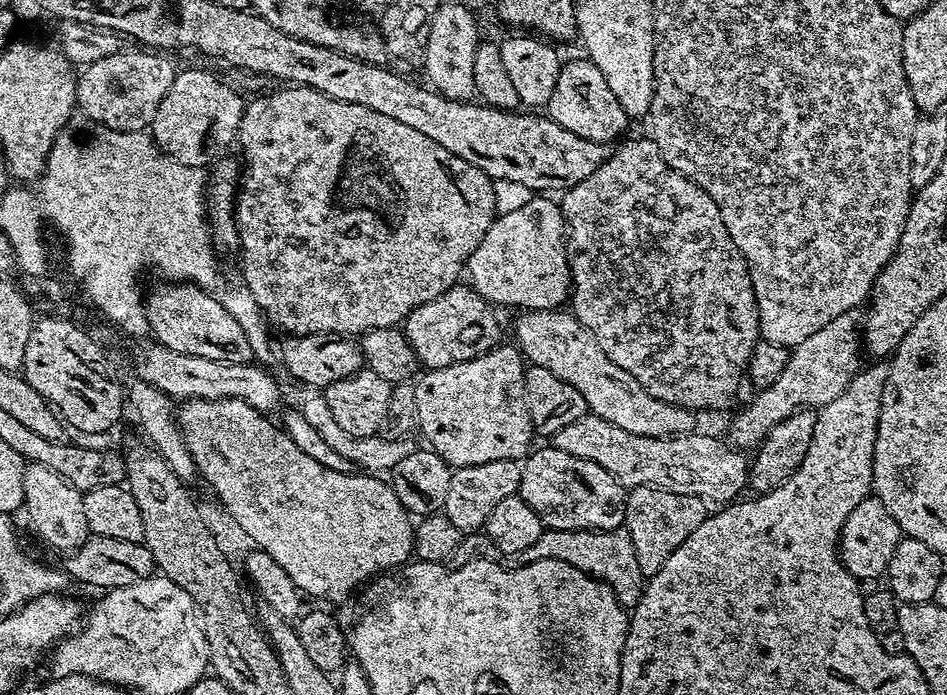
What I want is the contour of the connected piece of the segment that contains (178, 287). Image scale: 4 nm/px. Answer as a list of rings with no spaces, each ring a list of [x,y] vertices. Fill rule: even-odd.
[[[164,282],[161,285],[161,288],[147,293],[144,301],[148,331],[154,337],[155,343],[170,350],[178,350],[178,354],[227,360],[229,364],[253,363],[248,333],[244,332],[242,326],[238,326],[236,318],[220,305],[219,299],[187,282]]]

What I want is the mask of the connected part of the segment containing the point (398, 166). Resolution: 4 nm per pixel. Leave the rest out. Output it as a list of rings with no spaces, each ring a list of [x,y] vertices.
[[[280,86],[269,96],[256,96],[244,106],[238,133],[239,155],[242,157],[242,183],[236,193],[236,229],[240,239],[240,272],[244,275],[243,287],[254,294],[261,312],[273,325],[288,332],[289,337],[309,336],[323,332],[341,338],[356,338],[379,328],[403,325],[404,319],[418,306],[438,298],[446,290],[457,287],[473,250],[482,242],[486,230],[498,213],[494,206],[492,177],[478,170],[470,162],[450,154],[446,146],[438,146],[426,134],[418,134],[403,122],[394,122],[386,114],[378,114],[366,106],[347,104],[329,96],[323,96],[313,88]]]

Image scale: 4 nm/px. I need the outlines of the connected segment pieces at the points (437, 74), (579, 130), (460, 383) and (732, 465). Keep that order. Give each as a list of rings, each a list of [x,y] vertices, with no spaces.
[[[444,2],[430,22],[430,38],[426,38],[422,69],[428,75],[427,83],[448,100],[468,102],[476,96],[474,54],[482,42],[476,16],[477,13],[462,2]]]
[[[587,58],[572,60],[569,64],[567,61],[561,67],[558,82],[554,82],[554,94],[550,94],[546,105],[546,115],[558,126],[570,130],[570,134],[578,134],[578,138],[599,144],[619,141],[630,124],[626,110],[622,110],[606,78],[602,78],[602,70]]]
[[[504,342],[499,346],[491,348],[486,354],[482,354],[478,358],[470,358],[466,362],[458,362],[454,366],[446,366],[445,368],[429,368],[415,381],[416,389],[414,390],[414,402],[418,410],[418,418],[416,426],[419,435],[424,435],[427,447],[433,452],[437,452],[444,461],[453,469],[465,468],[466,466],[478,466],[482,462],[502,462],[503,460],[518,460],[523,461],[533,447],[534,433],[532,423],[528,417],[526,410],[526,402],[524,401],[524,370],[526,361],[520,354],[520,349],[513,346],[511,343]]]
[[[586,414],[578,418],[578,422],[570,422],[570,426],[562,426],[562,430],[558,430],[555,434],[554,446],[558,450],[564,450],[566,454],[572,454],[574,458],[584,458],[602,466],[602,470],[609,472],[625,490],[661,488],[664,492],[699,496],[705,502],[711,502],[713,505],[716,503],[716,506],[724,506],[735,501],[741,495],[739,492],[748,488],[749,457],[743,451],[735,450],[727,443],[724,445],[722,441],[715,440],[712,436],[696,435],[646,438],[638,434],[629,434],[626,430],[618,430],[618,426],[610,422]]]

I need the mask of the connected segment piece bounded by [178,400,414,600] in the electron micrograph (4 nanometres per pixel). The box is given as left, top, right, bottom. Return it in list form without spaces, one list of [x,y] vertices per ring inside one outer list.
[[[185,400],[178,408],[178,423],[184,434],[184,444],[190,450],[190,454],[196,463],[196,471],[199,479],[205,480],[212,487],[214,495],[220,499],[220,504],[232,515],[232,520],[253,540],[255,547],[261,552],[270,554],[290,579],[294,586],[305,597],[317,596],[320,600],[344,600],[352,591],[368,583],[369,580],[391,570],[400,567],[401,564],[409,563],[412,551],[412,533],[414,531],[414,520],[408,511],[398,502],[398,494],[394,494],[391,483],[384,484],[379,475],[357,474],[352,472],[339,472],[336,468],[323,468],[308,452],[303,452],[286,433],[271,424],[269,417],[260,413],[248,404],[240,401],[212,401],[212,400]]]

